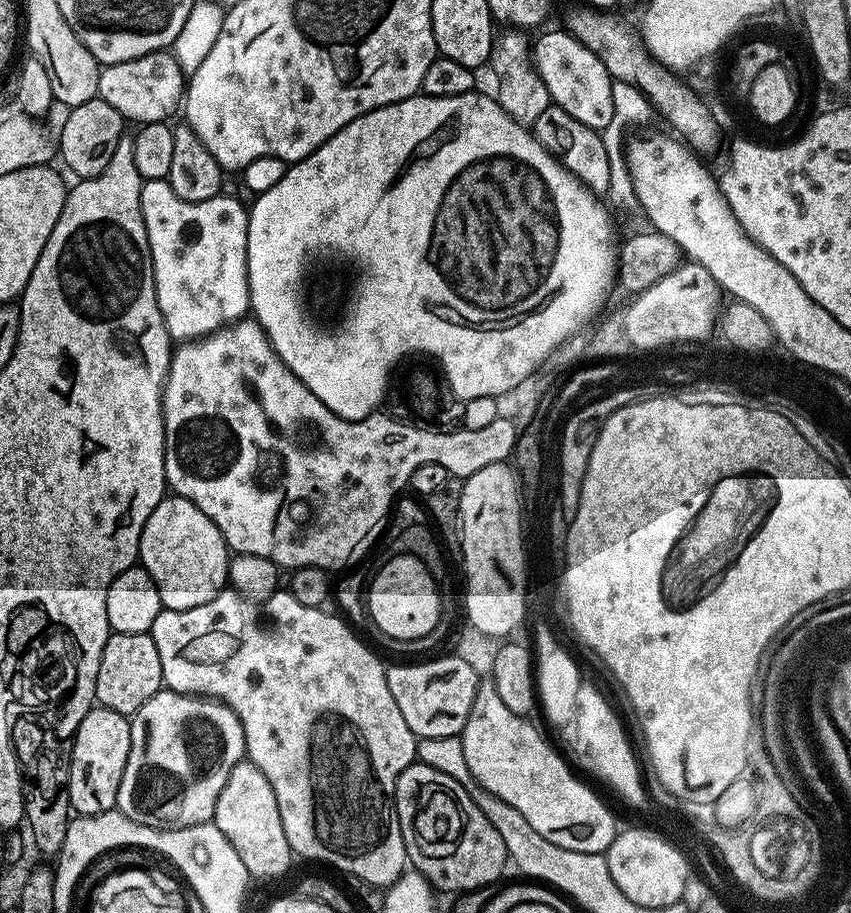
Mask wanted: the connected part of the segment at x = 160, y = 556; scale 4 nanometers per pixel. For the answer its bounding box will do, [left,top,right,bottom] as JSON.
[139,494,230,610]

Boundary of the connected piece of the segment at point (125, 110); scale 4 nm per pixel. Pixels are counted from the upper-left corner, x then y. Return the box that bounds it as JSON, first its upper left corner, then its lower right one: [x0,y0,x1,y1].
[96,50,186,126]

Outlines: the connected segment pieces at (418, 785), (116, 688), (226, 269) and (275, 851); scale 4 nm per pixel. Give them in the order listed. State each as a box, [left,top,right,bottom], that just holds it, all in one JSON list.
[[396,762,510,894],[96,632,163,717],[140,180,250,342],[214,758,294,880]]

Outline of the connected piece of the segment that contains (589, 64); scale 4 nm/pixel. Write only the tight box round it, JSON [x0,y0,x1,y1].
[534,30,618,130]

